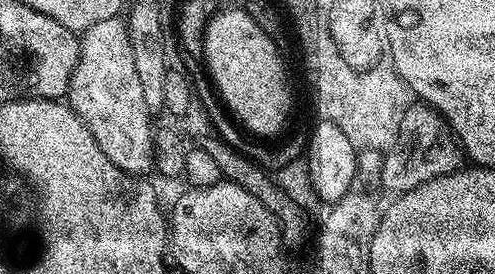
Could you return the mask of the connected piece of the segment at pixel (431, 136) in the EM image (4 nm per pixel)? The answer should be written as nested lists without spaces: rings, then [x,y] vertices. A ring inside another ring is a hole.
[[[420,103],[417,106],[409,107],[405,112],[403,121],[399,125],[395,147],[384,153],[385,158],[381,166],[381,182],[385,189],[393,192],[392,195],[409,193],[424,182],[446,176],[462,167],[463,153],[458,141],[448,127],[440,126],[440,122],[437,113],[426,104]],[[437,124],[441,129],[435,126]],[[415,126],[423,128],[415,132],[415,130],[411,130]]]

